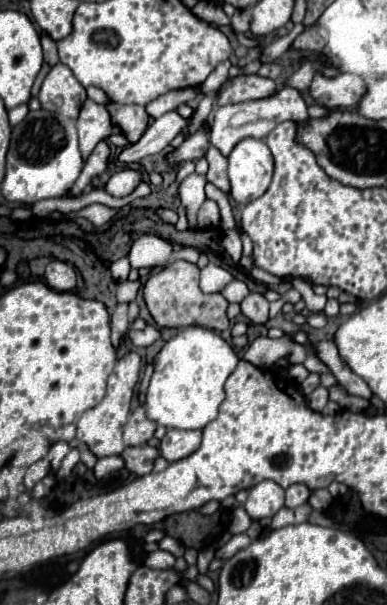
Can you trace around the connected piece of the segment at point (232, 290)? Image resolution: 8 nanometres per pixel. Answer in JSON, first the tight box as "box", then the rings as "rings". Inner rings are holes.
{"box":[221,279,249,303],"rings":[[[233,279],[223,291],[221,291],[221,295],[229,301],[229,303],[237,303],[237,301],[243,301],[245,297],[247,297],[247,293],[249,293],[249,289],[247,289],[247,285],[243,283],[243,281],[239,281],[239,279]]]}

